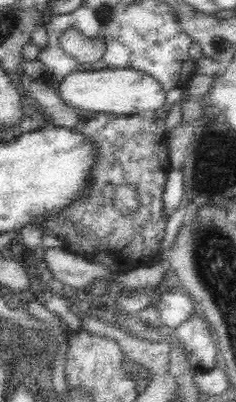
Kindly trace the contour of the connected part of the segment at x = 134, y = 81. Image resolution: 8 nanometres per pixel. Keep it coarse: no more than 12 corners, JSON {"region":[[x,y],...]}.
{"region":[[126,68],[72,71],[55,89],[91,114],[155,111],[166,93]]}

